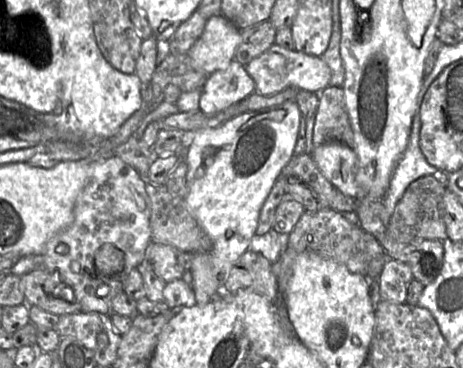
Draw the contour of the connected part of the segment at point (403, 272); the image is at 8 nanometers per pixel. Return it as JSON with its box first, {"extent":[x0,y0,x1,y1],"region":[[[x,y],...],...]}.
{"extent":[379,258,414,303],"region":[[[389,258],[379,275],[381,300],[406,303],[407,288],[414,279],[409,265]]]}

